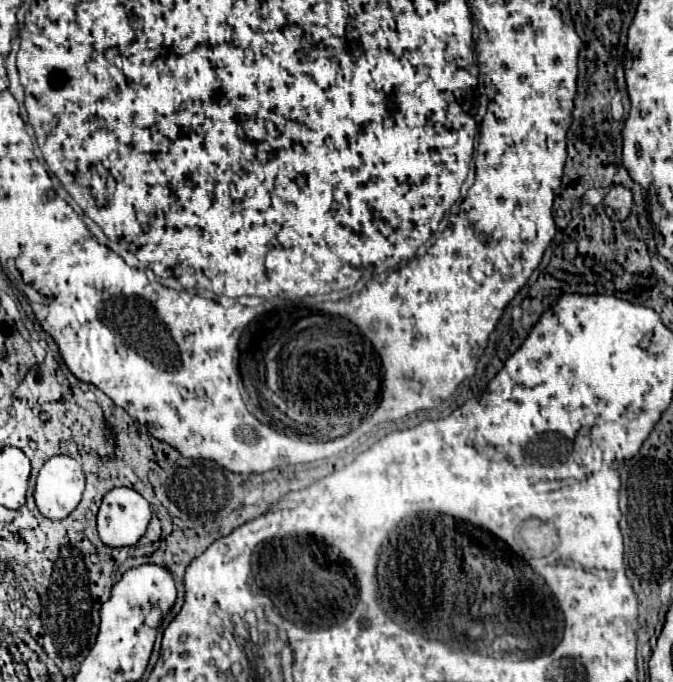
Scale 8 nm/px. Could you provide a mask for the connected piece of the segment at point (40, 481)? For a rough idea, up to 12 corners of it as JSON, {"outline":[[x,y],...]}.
{"outline":[[67,457],[39,471],[35,505],[65,519],[81,501],[85,475]]}

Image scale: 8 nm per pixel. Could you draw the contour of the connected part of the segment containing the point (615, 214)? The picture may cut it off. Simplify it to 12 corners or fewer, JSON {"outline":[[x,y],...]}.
{"outline":[[623,185],[605,195],[603,205],[611,221],[625,221],[633,195]]}

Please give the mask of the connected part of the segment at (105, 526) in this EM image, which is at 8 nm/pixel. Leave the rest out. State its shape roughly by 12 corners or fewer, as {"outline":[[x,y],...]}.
{"outline":[[111,489],[97,513],[105,545],[135,545],[151,521],[149,503]]}

